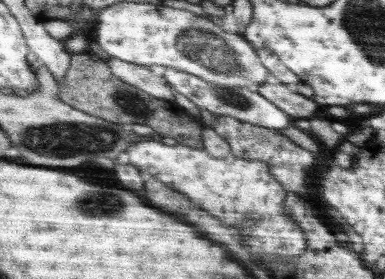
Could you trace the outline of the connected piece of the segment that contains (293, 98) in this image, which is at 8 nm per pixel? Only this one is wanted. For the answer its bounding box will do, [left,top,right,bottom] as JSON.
[259,76,317,120]

